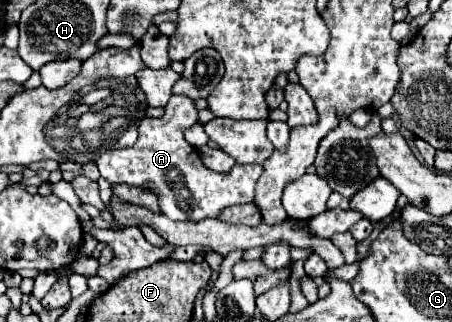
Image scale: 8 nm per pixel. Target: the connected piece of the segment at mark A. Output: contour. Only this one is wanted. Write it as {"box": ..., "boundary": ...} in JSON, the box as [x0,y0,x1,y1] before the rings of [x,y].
{"box":[95,95,261,221],"boundary":[[[173,95],[165,107],[165,115],[159,119],[149,119],[143,117],[139,125],[139,139],[135,141],[133,147],[119,149],[119,151],[105,151],[101,153],[95,163],[99,167],[101,177],[105,177],[109,183],[127,183],[135,187],[145,187],[153,191],[159,199],[159,209],[165,217],[171,221],[201,221],[201,219],[217,219],[225,207],[239,205],[239,203],[249,203],[255,199],[255,183],[261,175],[261,165],[235,165],[229,173],[215,173],[207,169],[193,145],[187,143],[185,139],[185,129],[193,127],[199,123],[197,107],[193,99],[185,95]]]}

